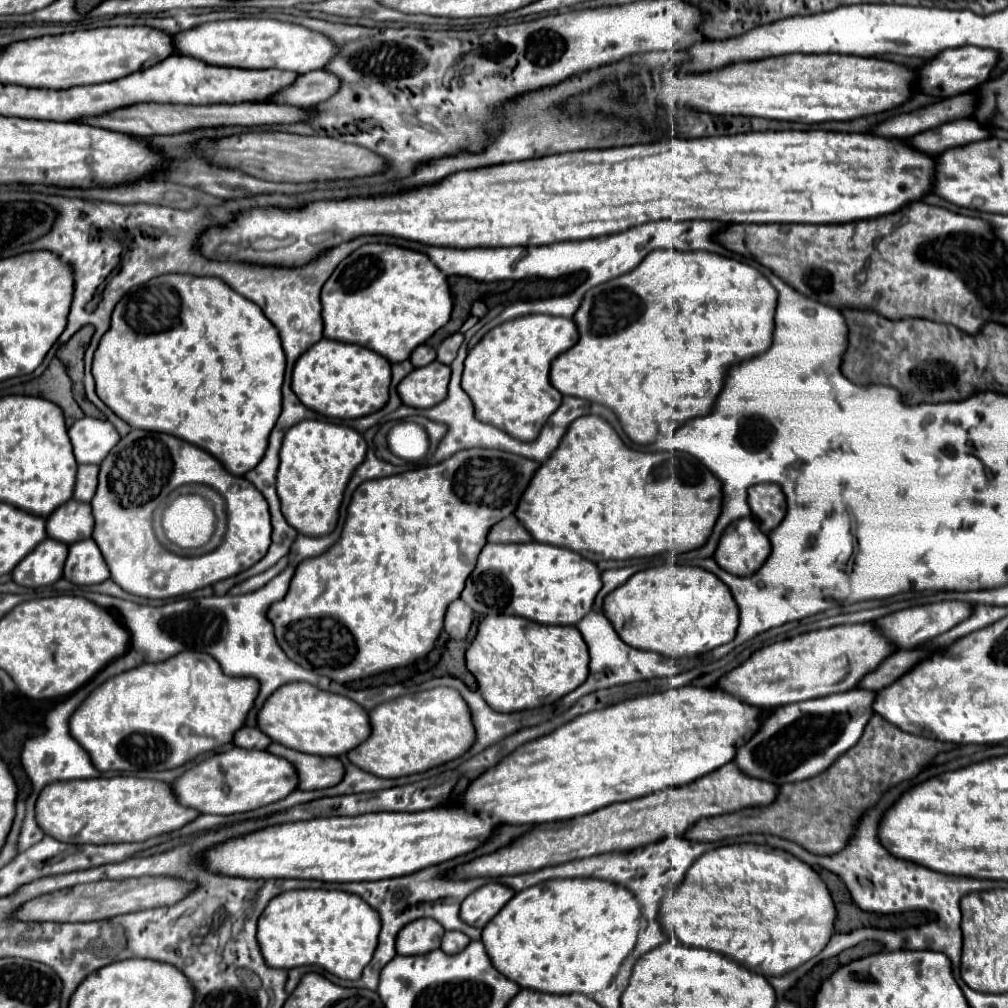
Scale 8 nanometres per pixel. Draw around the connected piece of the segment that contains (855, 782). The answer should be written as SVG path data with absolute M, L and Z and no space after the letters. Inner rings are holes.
M874 714L866 724L858 744L842 754L842 758L838 758L836 764L824 774L804 782L784 784L770 806L746 808L734 814L698 820L682 834L682 838L692 842L716 842L742 834L772 834L796 842L812 854L834 854L844 848L852 834L854 822L868 806L878 802L882 790L902 780L914 778L938 752L952 748L954 746L938 740L904 734Z

